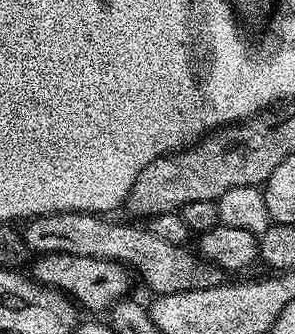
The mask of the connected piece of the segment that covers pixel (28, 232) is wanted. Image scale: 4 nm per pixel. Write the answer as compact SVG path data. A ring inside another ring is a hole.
M54 212L26 221L21 232L24 245L35 254L64 252L74 256L92 256L122 264L139 276L155 294L185 292L188 288L212 288L221 282L220 269L198 255L190 256L182 244L161 242L150 227L134 228L131 224L114 224L111 218L89 212Z

